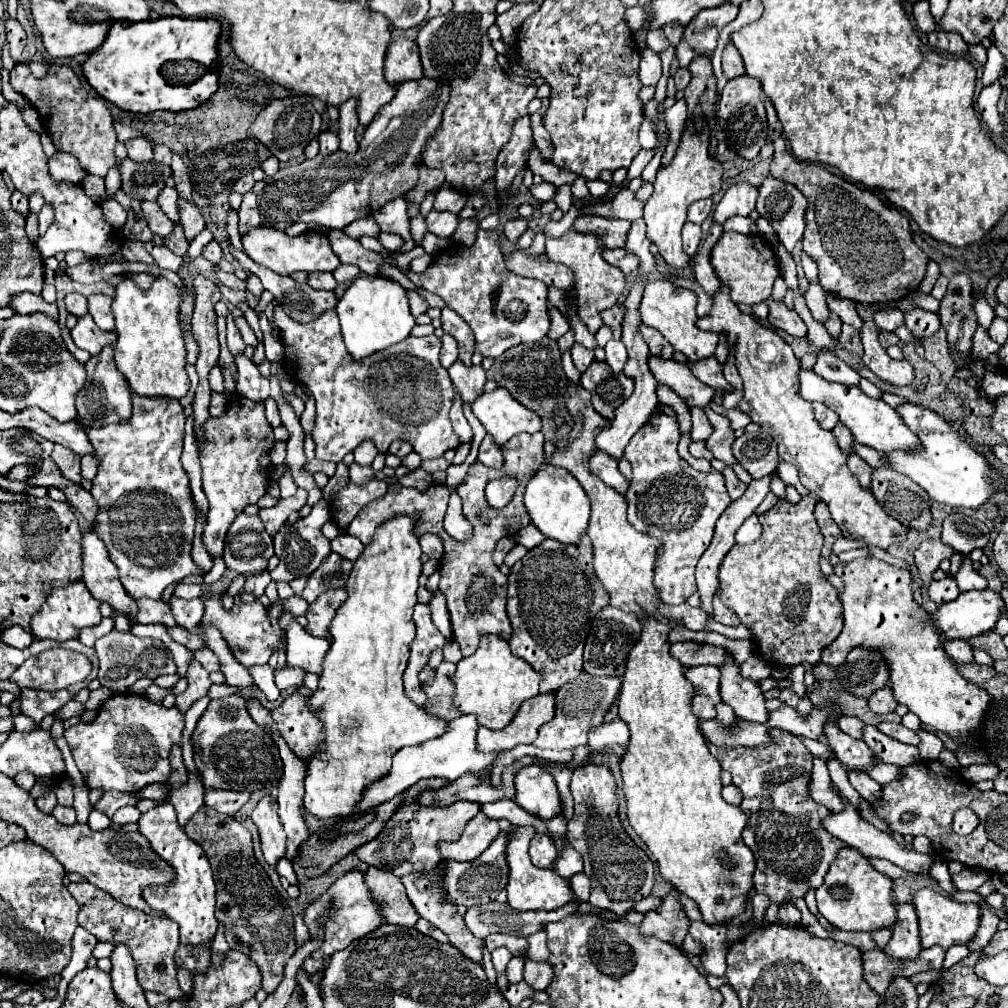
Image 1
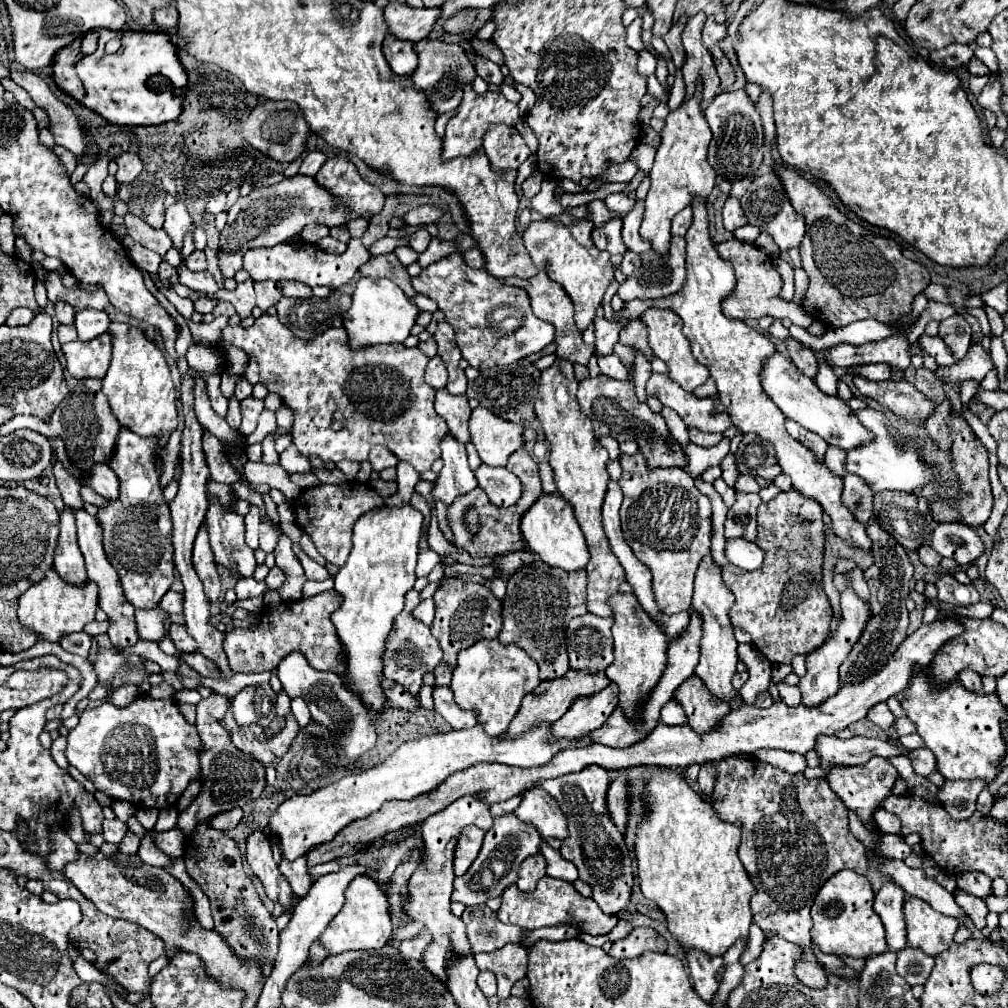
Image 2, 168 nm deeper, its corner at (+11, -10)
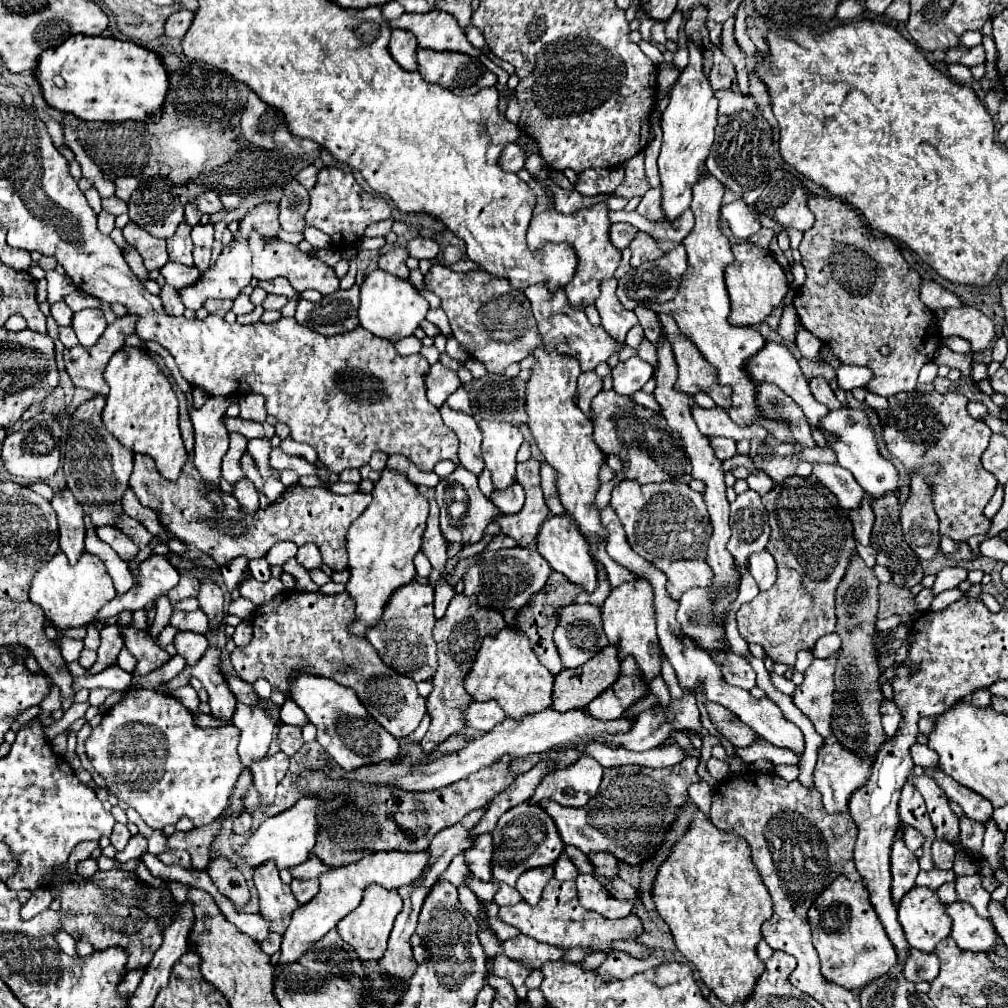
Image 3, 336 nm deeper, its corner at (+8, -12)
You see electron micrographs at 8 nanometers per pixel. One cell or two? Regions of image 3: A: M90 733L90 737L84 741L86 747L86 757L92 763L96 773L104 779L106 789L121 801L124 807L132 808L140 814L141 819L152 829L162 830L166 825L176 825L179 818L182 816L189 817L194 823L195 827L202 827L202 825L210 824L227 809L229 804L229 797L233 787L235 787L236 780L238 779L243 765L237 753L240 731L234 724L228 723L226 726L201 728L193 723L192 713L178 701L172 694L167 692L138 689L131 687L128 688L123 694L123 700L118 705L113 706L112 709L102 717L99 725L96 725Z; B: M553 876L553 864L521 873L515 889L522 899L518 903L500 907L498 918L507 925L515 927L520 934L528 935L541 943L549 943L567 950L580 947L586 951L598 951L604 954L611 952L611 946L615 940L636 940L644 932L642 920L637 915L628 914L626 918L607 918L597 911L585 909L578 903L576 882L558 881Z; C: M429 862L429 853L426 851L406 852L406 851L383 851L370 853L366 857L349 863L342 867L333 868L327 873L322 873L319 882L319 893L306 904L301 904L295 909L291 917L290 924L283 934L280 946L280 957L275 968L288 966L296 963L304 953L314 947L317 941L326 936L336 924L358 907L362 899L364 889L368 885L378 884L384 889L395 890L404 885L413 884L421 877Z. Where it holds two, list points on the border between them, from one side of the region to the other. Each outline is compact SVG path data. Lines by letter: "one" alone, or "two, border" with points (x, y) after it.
A: one
B: two, border (553, 878), (543, 888), (538, 902), (530, 904), (522, 900)
C: one

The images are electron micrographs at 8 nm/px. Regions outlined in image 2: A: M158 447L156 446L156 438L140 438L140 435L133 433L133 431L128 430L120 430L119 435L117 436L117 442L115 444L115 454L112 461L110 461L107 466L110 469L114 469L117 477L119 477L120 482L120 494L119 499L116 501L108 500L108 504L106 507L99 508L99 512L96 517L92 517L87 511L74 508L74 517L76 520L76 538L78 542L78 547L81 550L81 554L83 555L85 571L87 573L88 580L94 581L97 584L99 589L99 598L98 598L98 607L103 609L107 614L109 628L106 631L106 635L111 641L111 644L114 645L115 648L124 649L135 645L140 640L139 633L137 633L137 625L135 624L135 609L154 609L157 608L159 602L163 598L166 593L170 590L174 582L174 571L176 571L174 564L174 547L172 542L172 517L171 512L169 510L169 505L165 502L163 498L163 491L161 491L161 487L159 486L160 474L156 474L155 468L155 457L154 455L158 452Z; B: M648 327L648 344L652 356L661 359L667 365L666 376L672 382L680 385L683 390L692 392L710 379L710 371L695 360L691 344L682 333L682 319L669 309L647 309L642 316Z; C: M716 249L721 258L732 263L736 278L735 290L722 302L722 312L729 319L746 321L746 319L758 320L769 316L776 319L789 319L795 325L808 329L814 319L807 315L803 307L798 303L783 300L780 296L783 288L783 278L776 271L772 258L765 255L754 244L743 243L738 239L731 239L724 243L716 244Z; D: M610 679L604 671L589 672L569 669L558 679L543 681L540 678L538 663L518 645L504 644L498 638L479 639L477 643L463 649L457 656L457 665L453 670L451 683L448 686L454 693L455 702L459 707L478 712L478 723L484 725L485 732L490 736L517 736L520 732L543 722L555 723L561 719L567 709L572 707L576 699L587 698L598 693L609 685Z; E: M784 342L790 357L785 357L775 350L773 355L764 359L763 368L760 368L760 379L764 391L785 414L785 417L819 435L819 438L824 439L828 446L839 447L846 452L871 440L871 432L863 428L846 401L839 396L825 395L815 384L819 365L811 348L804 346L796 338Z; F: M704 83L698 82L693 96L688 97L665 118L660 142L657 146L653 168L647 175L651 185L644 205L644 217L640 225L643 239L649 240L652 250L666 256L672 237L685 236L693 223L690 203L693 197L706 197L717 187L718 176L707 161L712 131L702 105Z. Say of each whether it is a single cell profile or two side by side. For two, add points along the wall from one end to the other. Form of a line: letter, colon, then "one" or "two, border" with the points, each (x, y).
A: two, border (96, 517), (102, 531), (102, 545), (108, 561), (119, 577), (124, 598), (135, 608)
B: one
C: one
D: two, border (542, 680), (521, 700), (517, 713), (502, 735)
E: two, border (790, 357), (796, 368), (803, 375), (813, 380)
F: two, border (689, 206), (685, 206), (671, 220), (669, 233), (672, 236)

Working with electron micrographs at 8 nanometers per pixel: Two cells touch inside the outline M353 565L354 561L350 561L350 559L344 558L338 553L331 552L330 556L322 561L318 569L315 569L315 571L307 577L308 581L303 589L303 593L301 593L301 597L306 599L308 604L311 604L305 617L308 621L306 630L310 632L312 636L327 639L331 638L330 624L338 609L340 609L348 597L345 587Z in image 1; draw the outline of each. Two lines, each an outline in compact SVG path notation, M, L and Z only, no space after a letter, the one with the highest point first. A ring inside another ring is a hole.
M331 552L330 556L322 561L318 569L315 569L307 577L308 581L301 597L306 599L308 604L311 604L317 601L321 593L345 588L353 565L354 561L350 561L350 559L344 558L338 553Z
M345 588L321 593L317 601L311 603L311 607L305 616L308 621L307 632L318 638L330 639L331 621L347 597L348 593L345 591Z

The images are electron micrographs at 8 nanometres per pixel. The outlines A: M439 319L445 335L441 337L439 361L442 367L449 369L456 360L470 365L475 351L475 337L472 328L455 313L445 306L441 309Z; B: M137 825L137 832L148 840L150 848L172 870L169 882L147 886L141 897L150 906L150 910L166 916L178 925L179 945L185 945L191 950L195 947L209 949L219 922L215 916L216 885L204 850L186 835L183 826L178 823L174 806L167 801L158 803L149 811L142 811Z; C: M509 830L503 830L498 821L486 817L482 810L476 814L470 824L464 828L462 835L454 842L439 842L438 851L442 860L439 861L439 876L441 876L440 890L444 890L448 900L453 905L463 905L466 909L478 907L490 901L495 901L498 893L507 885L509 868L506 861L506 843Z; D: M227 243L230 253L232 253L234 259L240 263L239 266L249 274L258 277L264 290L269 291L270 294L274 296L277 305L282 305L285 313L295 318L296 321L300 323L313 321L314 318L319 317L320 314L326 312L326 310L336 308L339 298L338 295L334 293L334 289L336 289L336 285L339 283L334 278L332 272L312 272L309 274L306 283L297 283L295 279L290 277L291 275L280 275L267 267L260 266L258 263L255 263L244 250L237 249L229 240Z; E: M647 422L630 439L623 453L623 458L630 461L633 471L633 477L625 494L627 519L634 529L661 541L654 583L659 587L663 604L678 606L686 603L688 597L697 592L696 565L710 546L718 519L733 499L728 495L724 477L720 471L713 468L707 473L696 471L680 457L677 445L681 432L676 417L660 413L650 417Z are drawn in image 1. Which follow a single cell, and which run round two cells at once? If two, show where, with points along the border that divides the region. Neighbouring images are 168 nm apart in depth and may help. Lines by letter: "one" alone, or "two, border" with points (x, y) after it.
A: two, border (445, 334), (449, 334), (456, 342), (459, 359)
B: one
C: two, border (501, 830), (490, 844), (473, 859), (466, 861), (442, 859)
D: two, border (307, 281), (314, 288), (331, 290), (333, 292)
E: one

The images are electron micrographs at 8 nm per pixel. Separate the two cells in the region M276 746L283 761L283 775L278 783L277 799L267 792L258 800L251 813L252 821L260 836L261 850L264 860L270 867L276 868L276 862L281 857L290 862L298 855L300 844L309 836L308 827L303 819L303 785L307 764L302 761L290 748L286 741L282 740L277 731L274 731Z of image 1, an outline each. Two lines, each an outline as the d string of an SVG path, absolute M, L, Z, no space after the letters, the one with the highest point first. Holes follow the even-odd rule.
M274 731L273 737L283 761L283 775L278 783L278 815L287 835L285 859L292 862L298 855L300 844L309 836L302 808L307 764L290 750L277 731Z
M267 792L258 800L251 813L252 821L260 836L264 860L270 867L276 868L276 862L285 857L287 835L278 815L277 799Z

